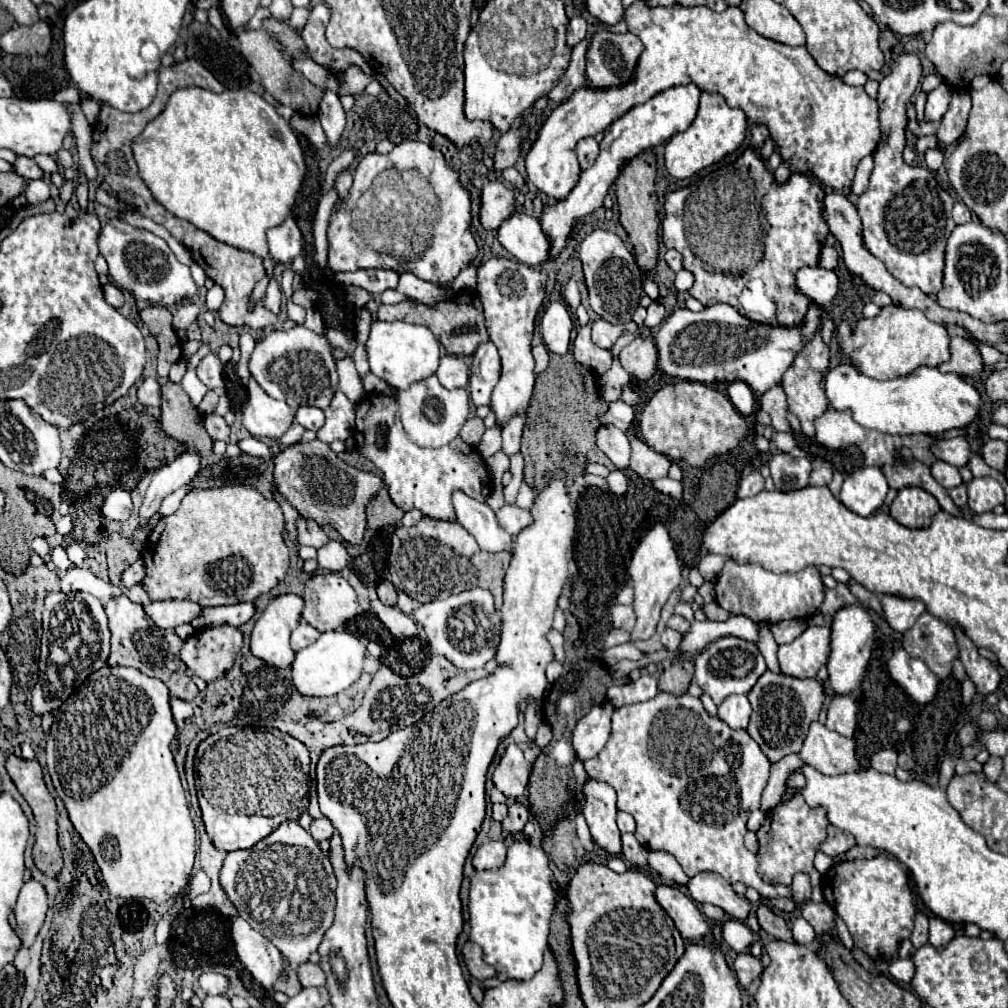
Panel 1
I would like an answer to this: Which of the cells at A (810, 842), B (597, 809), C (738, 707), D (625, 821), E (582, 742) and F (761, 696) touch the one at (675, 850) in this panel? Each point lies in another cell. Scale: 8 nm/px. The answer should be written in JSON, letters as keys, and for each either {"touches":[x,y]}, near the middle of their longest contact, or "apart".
{"A":{"touches":[763,879]},"B":{"touches":[608,785]},"C":{"touches":[728,725]},"D":{"touches":[632,817]},"E":{"touches":[606,740]},"F":{"touches":[758,746]}}

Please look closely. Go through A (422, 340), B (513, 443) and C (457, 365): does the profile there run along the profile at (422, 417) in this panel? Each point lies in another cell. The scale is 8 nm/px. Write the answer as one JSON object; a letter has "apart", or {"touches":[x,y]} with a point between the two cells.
{"A":{"touches":[416,381]},"B":"apart","C":{"touches":[447,387]}}

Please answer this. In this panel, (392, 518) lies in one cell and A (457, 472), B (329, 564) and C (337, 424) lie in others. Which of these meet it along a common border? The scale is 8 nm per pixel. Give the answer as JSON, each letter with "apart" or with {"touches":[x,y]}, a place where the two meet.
{"A":{"touches":[392,500]},"B":"apart","C":"apart"}

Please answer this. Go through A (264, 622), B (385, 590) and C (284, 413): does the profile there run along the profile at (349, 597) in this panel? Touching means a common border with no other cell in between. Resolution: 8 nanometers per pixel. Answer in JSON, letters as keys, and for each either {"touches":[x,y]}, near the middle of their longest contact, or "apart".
{"A":{"touches":[302,608]},"B":"apart","C":"apart"}

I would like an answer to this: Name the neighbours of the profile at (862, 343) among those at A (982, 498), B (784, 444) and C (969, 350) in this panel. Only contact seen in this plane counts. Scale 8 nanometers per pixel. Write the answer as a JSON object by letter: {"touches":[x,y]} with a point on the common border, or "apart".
{"A":"apart","B":"apart","C":{"touches":[950,353]}}

